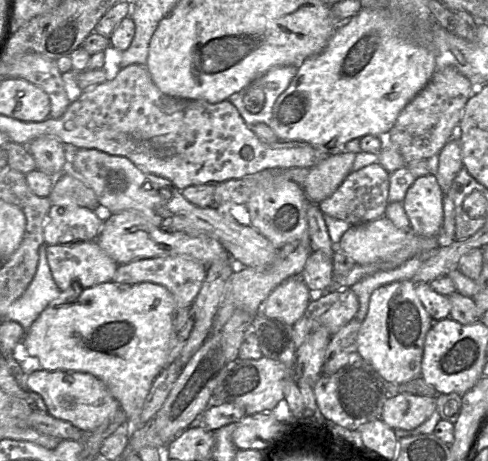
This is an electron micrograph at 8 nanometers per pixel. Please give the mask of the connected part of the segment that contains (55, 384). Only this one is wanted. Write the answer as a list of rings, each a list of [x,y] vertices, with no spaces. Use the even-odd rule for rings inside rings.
[[[40,368],[26,374],[25,385],[41,396],[51,416],[71,423],[84,434],[100,427],[121,408],[106,385],[90,373],[48,371]]]

